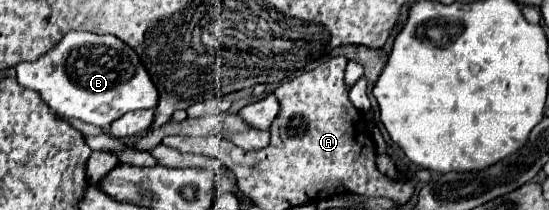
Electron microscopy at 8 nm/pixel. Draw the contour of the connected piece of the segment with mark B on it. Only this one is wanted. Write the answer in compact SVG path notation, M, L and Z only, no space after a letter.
M70 31L38 61L18 63L16 79L22 87L38 91L56 115L76 117L98 127L108 127L128 111L154 109L158 101L158 91L136 51L114 35Z

